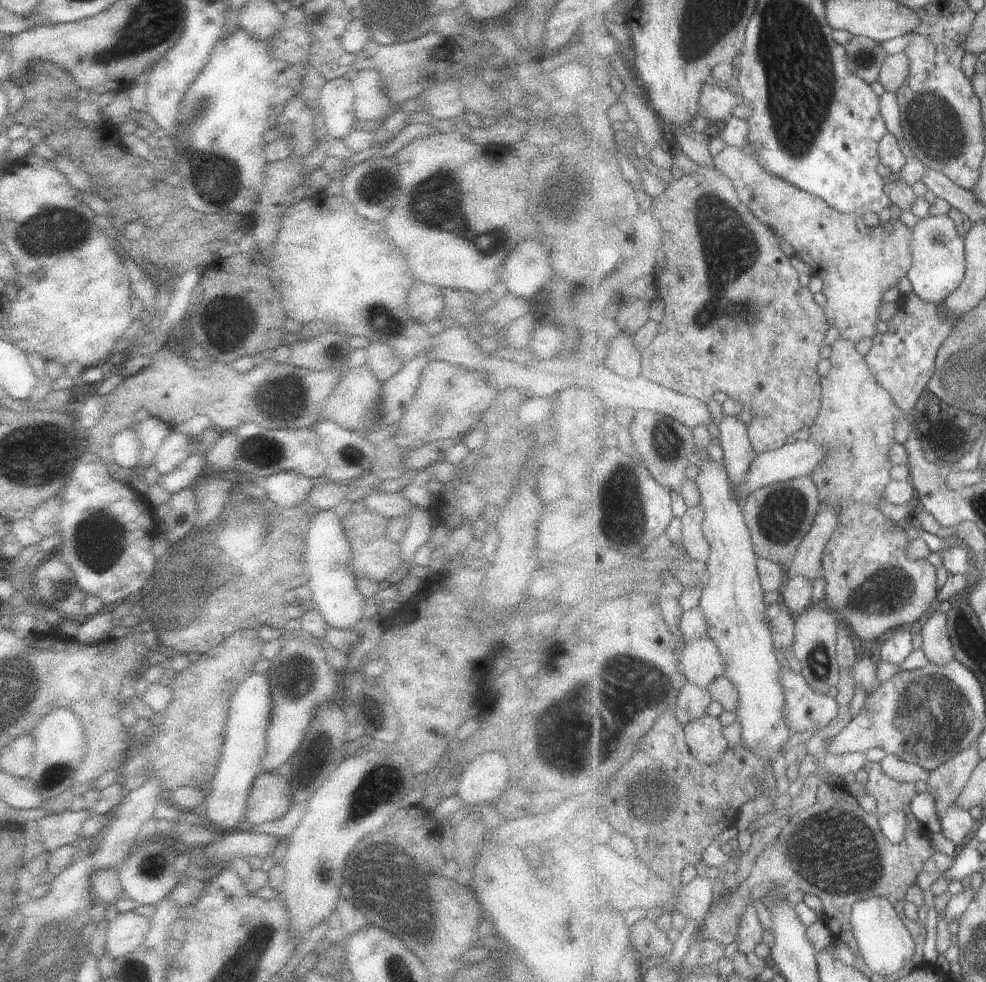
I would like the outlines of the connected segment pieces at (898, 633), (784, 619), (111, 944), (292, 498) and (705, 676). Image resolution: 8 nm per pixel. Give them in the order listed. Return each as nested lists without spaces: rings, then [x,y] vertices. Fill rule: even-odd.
[[[900,627],[882,639],[877,645],[875,652],[879,659],[888,663],[901,665],[914,652],[912,638],[914,638],[914,634],[910,630]]]
[[[777,601],[769,606],[768,615],[771,615],[775,632],[775,646],[782,655],[795,647],[795,629],[797,618],[788,606],[782,606]]]
[[[121,911],[109,922],[107,929],[106,959],[114,960],[130,956],[148,937],[151,930],[151,918],[132,911]]]
[[[292,470],[270,476],[268,479],[261,480],[261,483],[264,484],[264,490],[273,504],[290,509],[307,501],[316,480]]]
[[[699,637],[690,640],[684,650],[684,672],[690,682],[704,689],[709,687],[724,676],[726,664],[716,642],[710,637]]]

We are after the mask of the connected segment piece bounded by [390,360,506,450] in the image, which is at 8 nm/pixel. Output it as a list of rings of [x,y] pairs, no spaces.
[[[432,360],[432,362],[426,366],[424,374],[422,374],[420,390],[418,390],[418,394],[416,394],[416,398],[414,398],[414,404],[408,408],[406,416],[402,418],[398,432],[390,437],[402,450],[416,450],[427,443],[440,441],[441,439],[455,439],[457,443],[464,441],[465,437],[470,433],[470,430],[482,420],[484,412],[486,412],[488,406],[494,402],[494,398],[496,400],[498,394],[506,390],[506,388],[494,390],[492,394],[488,394],[488,390],[484,390],[484,388],[486,388],[486,382],[484,382],[476,372],[468,372],[466,368],[462,368],[462,366],[452,366],[452,364],[448,364],[448,362]]]

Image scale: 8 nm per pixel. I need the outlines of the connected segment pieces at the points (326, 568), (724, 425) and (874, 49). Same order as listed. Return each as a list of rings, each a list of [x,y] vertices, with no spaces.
[[[323,509],[313,517],[306,552],[306,568],[310,574],[308,586],[312,588],[316,608],[322,612],[328,627],[358,630],[360,626],[365,626],[364,612],[367,606],[364,606],[364,599],[356,590],[356,578],[352,572],[352,550],[342,528],[342,522],[338,520],[340,514],[342,510]]]
[[[724,415],[719,425],[721,446],[725,452],[725,464],[734,485],[745,480],[758,454],[753,448],[750,425],[738,416]]]
[[[854,36],[845,48],[848,50],[848,63],[852,72],[870,84],[879,81],[889,56],[880,41]]]

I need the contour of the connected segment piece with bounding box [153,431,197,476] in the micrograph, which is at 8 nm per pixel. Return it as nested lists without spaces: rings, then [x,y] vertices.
[[[171,432],[158,450],[155,462],[156,469],[161,476],[176,470],[193,454],[197,448],[192,443],[193,439],[180,432]]]

